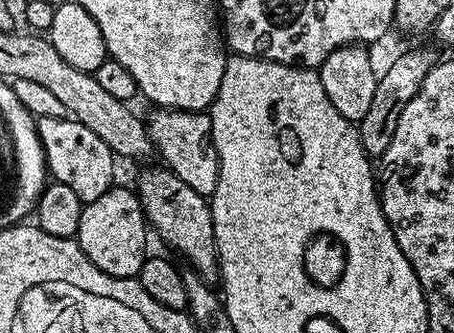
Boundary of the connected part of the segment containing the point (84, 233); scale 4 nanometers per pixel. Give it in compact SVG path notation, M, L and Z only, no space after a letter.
M112 185L105 196L97 196L97 200L84 205L77 241L85 256L89 256L91 263L101 268L101 272L114 278L133 278L141 272L141 264L149 256L149 225L136 191L119 185Z

